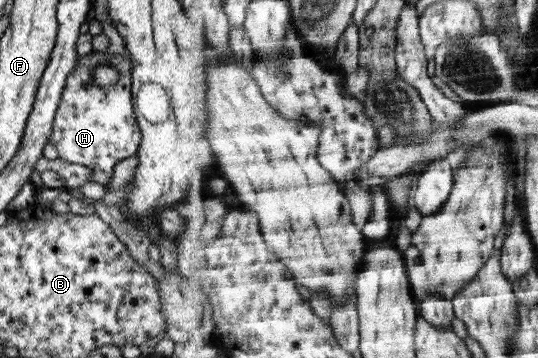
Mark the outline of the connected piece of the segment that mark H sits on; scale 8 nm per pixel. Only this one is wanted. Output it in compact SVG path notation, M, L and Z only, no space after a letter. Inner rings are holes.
M94 55L88 63L75 65L69 77L65 80L55 115L53 116L51 133L48 143L55 147L59 159L83 165L91 171L101 171L105 175L111 175L113 165L131 155L136 155L136 149L140 142L140 131L137 127L130 98L130 61L128 57L115 57L114 55ZM112 65L118 71L118 80L110 86L102 88L92 78L95 66Z

